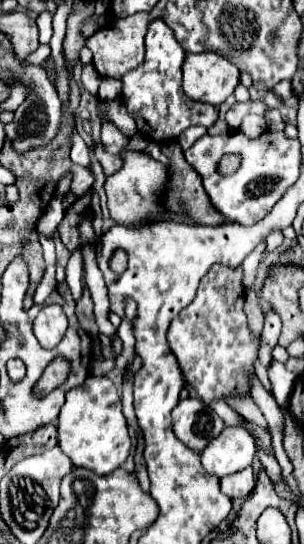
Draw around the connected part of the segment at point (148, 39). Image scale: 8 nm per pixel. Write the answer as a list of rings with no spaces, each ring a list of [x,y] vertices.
[[[155,18],[149,24],[145,36],[145,60],[141,66],[123,76],[123,102],[127,106],[129,116],[137,122],[141,134],[145,134],[153,142],[169,142],[171,138],[179,138],[189,126],[213,126],[217,120],[217,108],[193,102],[185,96],[181,88],[181,66],[185,60],[185,50],[179,46],[171,28]]]

